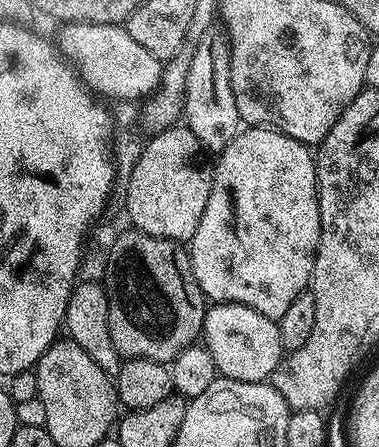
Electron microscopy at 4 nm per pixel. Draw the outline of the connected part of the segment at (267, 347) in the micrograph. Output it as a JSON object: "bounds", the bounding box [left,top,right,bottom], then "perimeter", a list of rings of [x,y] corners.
{"bounds":[200,303,284,382],"perimeter":[[[211,303],[206,309],[200,340],[208,354],[212,354],[215,373],[236,382],[269,381],[284,355],[277,323],[243,304]]]}

